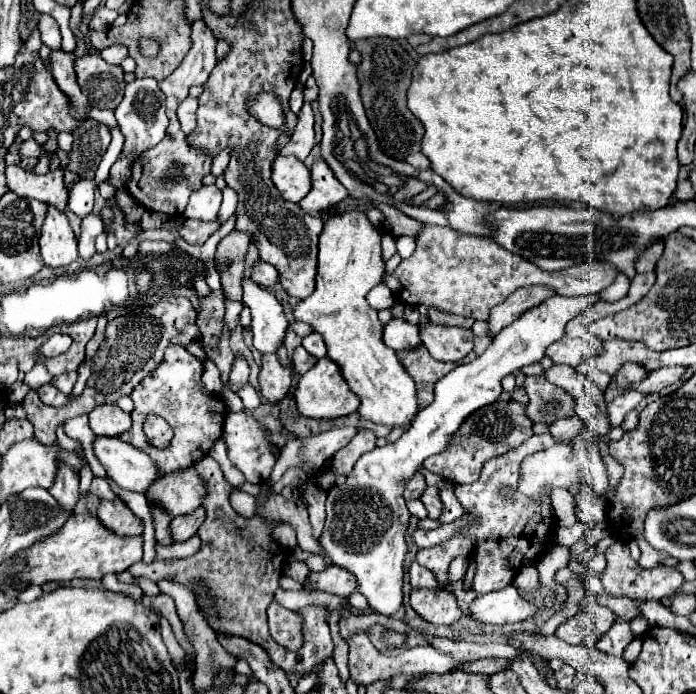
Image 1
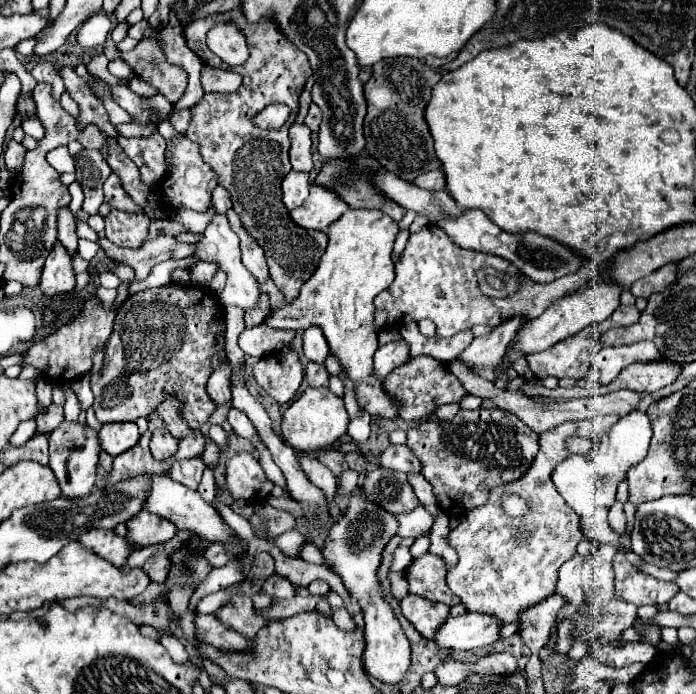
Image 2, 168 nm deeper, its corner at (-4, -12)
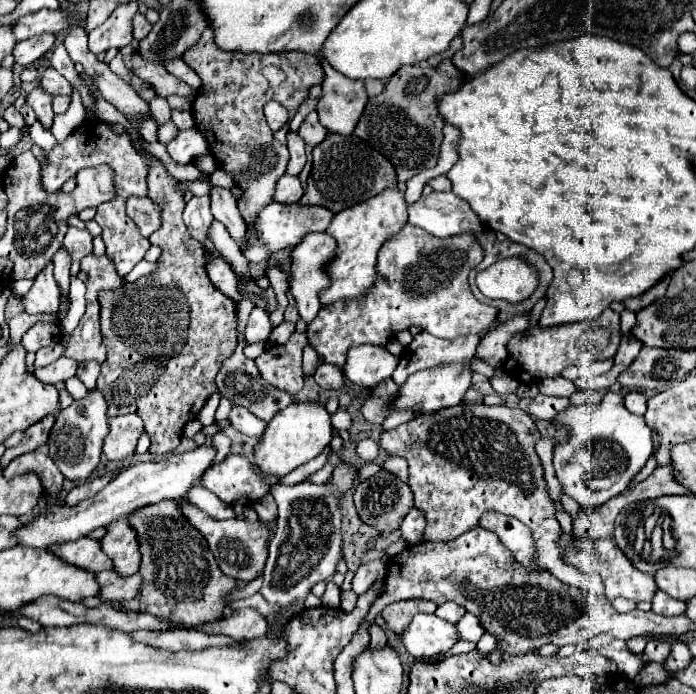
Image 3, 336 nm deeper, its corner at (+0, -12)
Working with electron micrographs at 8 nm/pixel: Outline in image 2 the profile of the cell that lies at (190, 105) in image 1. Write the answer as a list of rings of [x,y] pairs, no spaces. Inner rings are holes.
[[[180,110],[180,112],[172,114],[170,122],[172,122],[174,130],[178,130],[180,134],[186,134],[186,130],[188,130],[188,124],[192,122],[192,112],[190,112],[190,110]]]

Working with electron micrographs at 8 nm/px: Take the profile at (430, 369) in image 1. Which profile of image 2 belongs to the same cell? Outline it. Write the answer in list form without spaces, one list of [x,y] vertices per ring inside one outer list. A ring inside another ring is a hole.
[[[416,356],[416,360],[408,360],[400,368],[392,370],[384,378],[384,388],[388,388],[388,392],[402,404],[400,416],[404,422],[422,422],[436,406],[458,402],[466,394],[460,380],[450,374],[444,364],[432,360],[430,356]]]

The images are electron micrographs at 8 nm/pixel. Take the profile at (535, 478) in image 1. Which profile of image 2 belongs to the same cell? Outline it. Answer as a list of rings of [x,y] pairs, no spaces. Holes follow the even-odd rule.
[[[634,410],[626,416],[622,416],[606,432],[606,442],[602,442],[602,448],[606,450],[606,466],[596,464],[592,458],[588,460],[586,456],[572,454],[560,466],[556,466],[552,472],[552,482],[554,482],[556,490],[566,500],[566,504],[570,504],[574,508],[574,512],[580,516],[584,538],[590,542],[602,542],[602,544],[616,546],[618,552],[624,552],[624,556],[628,556],[628,560],[636,566],[636,570],[642,570],[644,560],[640,556],[636,556],[632,550],[626,550],[620,546],[620,534],[616,534],[608,524],[608,510],[614,504],[616,486],[626,476],[626,470],[632,464],[638,464],[640,460],[644,460],[648,446],[650,446],[650,438],[652,438],[652,426],[650,426],[648,416],[640,410]]]

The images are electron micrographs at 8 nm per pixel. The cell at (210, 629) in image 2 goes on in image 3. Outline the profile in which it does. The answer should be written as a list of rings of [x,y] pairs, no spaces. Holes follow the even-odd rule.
[[[184,498],[148,504],[148,508],[132,512],[126,522],[136,532],[142,554],[140,612],[194,628],[198,624],[216,622],[222,618],[226,596],[236,588],[236,580],[220,572],[204,536],[200,536],[200,532],[192,528],[188,518],[182,514],[182,504]]]

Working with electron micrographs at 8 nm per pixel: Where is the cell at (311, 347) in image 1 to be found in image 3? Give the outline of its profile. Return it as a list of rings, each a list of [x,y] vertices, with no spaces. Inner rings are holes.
[[[312,232],[308,236],[304,236],[294,248],[292,248],[292,262],[290,262],[290,274],[292,274],[292,280],[290,280],[290,288],[288,292],[292,294],[294,302],[296,302],[296,308],[300,312],[300,316],[310,322],[316,312],[320,310],[320,292],[324,288],[328,288],[330,284],[330,276],[326,272],[326,264],[330,264],[330,260],[334,260],[334,254],[336,254],[336,240],[328,234],[328,232]]]

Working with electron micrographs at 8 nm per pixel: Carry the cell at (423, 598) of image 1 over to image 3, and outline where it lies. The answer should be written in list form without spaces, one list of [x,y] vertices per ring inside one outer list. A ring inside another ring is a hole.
[[[400,600],[400,602],[392,602],[382,610],[382,618],[388,624],[388,628],[396,634],[404,632],[404,628],[410,624],[410,620],[414,618],[414,614],[418,612],[434,612],[436,604],[428,602],[428,600]]]

